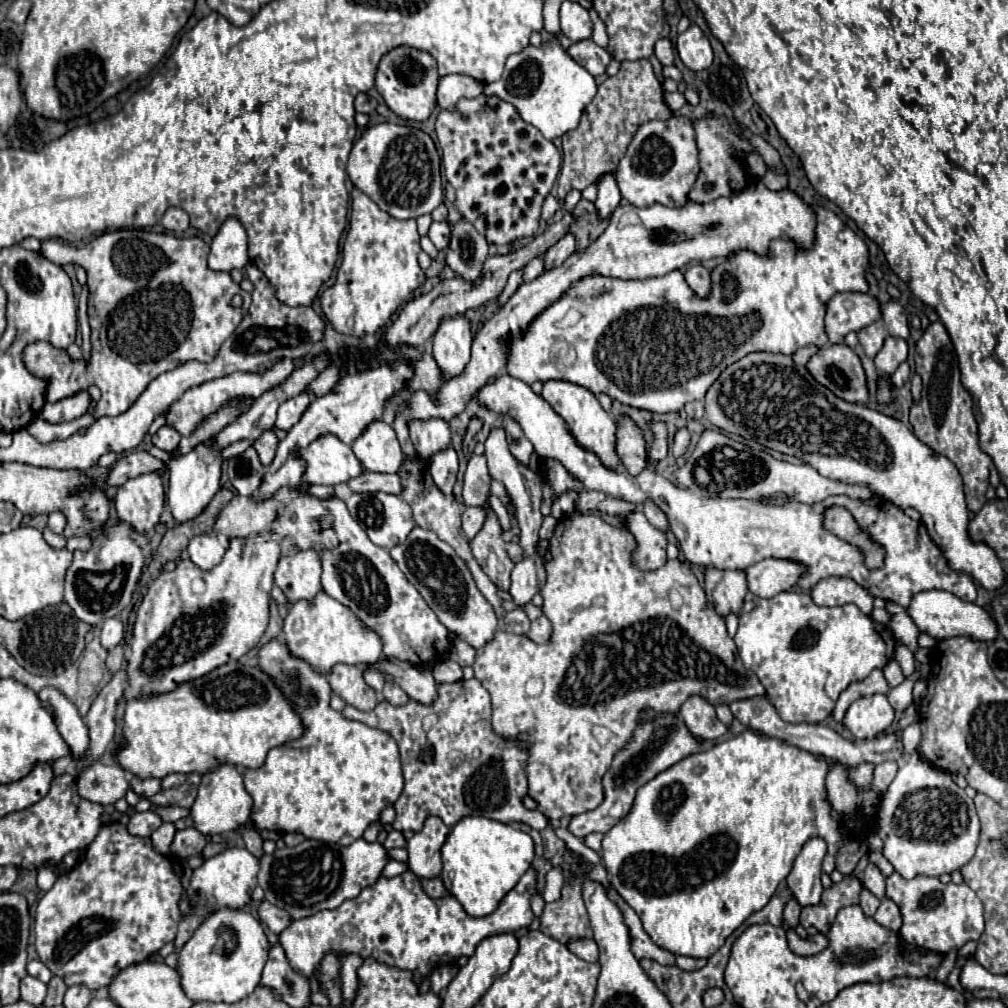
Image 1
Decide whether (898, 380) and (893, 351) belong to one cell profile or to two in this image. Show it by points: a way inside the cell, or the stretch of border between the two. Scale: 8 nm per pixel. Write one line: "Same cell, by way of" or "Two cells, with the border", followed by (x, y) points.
Two cells, with the border (889, 376), (892, 375), (892, 373), (894, 373), (894, 371), (896, 371), (896, 369), (898, 369), (898, 367), (903, 362), (907, 362)

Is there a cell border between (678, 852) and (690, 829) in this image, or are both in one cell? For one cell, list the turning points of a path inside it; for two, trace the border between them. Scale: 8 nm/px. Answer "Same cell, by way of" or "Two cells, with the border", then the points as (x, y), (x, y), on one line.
Same cell, by way of (682, 846)

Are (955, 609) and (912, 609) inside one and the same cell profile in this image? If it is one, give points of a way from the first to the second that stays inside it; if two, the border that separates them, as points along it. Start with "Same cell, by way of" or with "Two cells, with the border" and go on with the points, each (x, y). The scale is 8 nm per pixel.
Same cell, by way of (934, 608)

